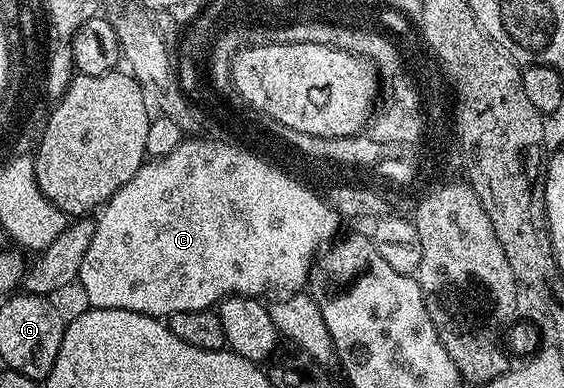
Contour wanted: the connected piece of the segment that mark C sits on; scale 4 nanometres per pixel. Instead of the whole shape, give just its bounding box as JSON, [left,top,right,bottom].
[78,140,342,318]

